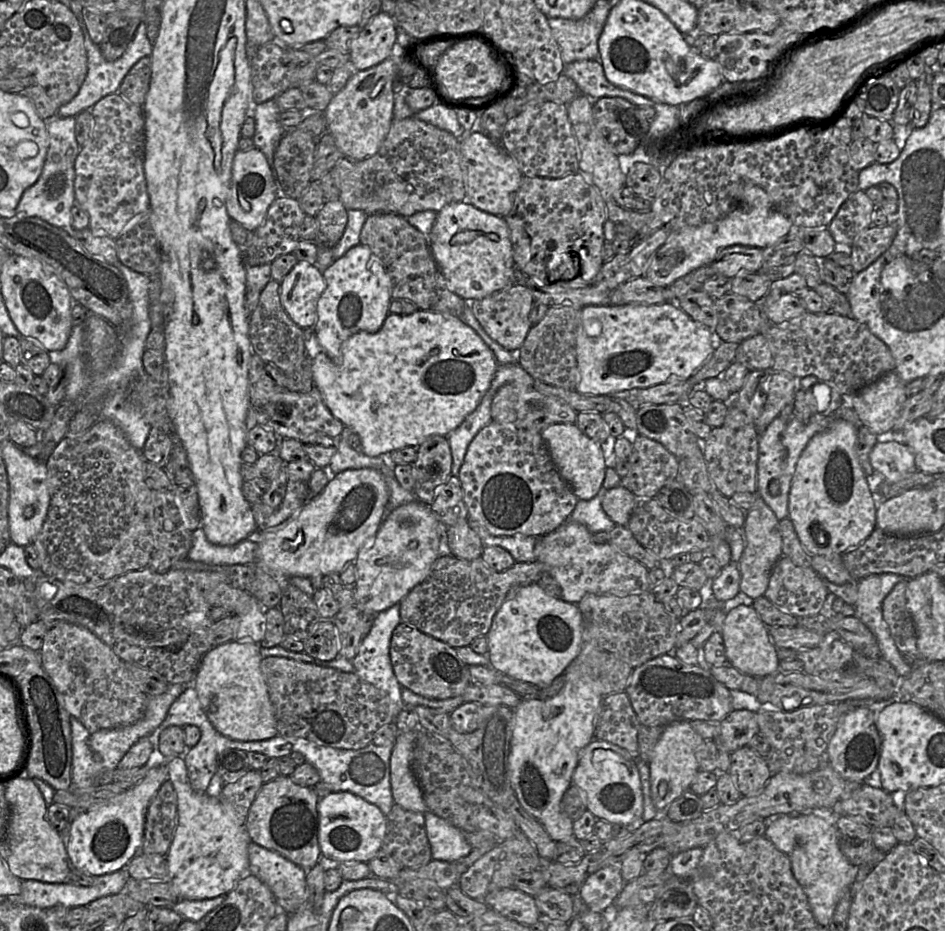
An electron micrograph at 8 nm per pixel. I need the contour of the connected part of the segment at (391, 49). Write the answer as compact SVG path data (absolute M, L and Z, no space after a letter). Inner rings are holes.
M380 11L363 27L348 50L353 70L366 70L396 51L397 23L392 15Z

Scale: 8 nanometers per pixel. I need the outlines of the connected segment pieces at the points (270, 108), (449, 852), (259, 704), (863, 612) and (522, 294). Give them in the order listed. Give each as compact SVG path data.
M275 99L253 105L250 113L255 120L255 133L251 139L255 147L265 155L271 168L273 168L275 150L288 131L279 123L280 113Z
M426 812L424 820L433 860L458 862L472 851L465 833L445 819Z
M233 640L212 647L201 659L193 679L202 708L213 726L238 741L268 740L278 735L275 710L261 672L261 646Z
M887 573L870 575L858 580L858 599L854 605L855 617L874 634L881 657L893 666L901 678L908 676L912 667L903 660L902 653L891 637L883 618L882 604L894 586L904 579L901 575Z
M519 284L494 292L478 300L466 300L470 308L485 332L504 349L509 351L518 350L530 329L529 314L533 306L533 296L530 291Z

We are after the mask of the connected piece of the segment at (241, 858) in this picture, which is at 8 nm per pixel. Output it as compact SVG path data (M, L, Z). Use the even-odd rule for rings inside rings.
M181 756L166 762L168 778L177 796L177 827L167 853L167 880L180 899L203 900L227 895L249 872L248 847L252 842L246 823L236 819L228 803L220 797L195 791Z

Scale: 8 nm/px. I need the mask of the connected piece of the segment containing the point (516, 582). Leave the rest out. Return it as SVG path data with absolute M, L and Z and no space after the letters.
M449 553L434 562L426 578L399 603L401 622L411 624L453 648L469 646L479 636L486 636L502 604L523 586L536 583L547 573L538 561L515 562L502 572L489 568L481 558L466 560Z

